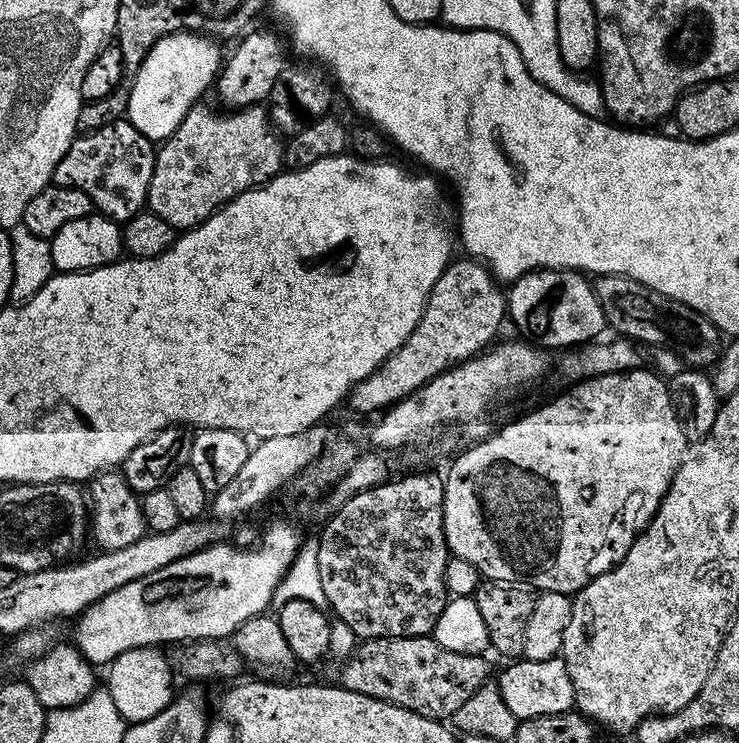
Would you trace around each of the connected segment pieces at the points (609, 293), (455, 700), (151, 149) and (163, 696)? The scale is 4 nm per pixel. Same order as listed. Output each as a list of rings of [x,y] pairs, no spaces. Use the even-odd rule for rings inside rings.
[[[597,275],[594,287],[607,327],[616,331],[613,333],[641,345],[674,350],[692,370],[708,370],[715,365],[722,347],[722,333],[698,310],[658,294],[658,290],[650,290],[629,276]]]
[[[432,634],[364,640],[343,661],[339,683],[358,694],[373,696],[414,710],[431,720],[447,721],[478,690],[489,683],[488,664],[483,655],[455,653],[440,645]]]
[[[121,118],[110,122],[110,126],[102,126],[93,132],[85,132],[77,135],[72,141],[70,150],[62,154],[62,162],[52,175],[52,184],[60,184],[64,188],[77,188],[90,198],[93,209],[103,214],[109,220],[123,222],[134,218],[148,203],[148,191],[150,190],[150,178],[154,174],[154,162],[156,161],[157,145],[142,134],[127,118]]]
[[[159,647],[135,648],[120,654],[107,667],[106,687],[125,723],[137,724],[161,713],[175,699],[174,670]]]

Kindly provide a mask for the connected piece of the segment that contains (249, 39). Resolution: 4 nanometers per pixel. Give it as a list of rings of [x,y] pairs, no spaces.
[[[251,32],[239,37],[240,45],[229,56],[227,53],[214,81],[214,93],[216,92],[217,98],[224,103],[221,105],[228,110],[263,105],[267,101],[270,90],[274,90],[274,82],[278,82],[280,73],[286,67],[285,41],[283,39],[280,41],[272,32]]]

